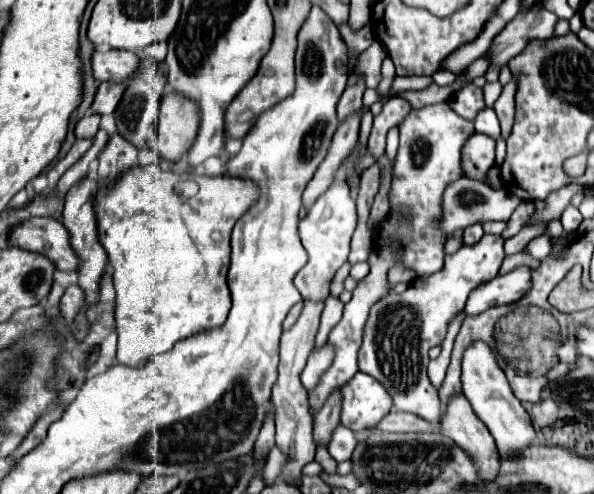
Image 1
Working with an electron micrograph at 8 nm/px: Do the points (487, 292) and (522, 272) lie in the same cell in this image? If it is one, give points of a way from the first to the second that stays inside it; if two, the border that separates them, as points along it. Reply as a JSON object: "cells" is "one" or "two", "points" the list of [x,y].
{"cells":"one","points":[[499,293]]}

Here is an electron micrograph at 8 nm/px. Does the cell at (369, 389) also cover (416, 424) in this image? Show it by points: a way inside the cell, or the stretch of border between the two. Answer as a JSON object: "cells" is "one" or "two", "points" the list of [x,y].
{"cells":"two","points":[[370,430],[374,425],[376,425],[378,421],[380,421],[380,419],[383,419],[391,410],[394,409]]}

